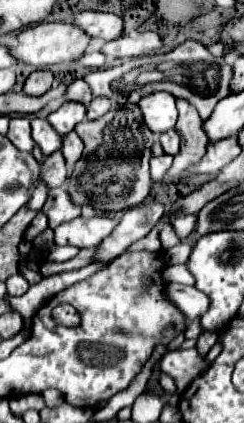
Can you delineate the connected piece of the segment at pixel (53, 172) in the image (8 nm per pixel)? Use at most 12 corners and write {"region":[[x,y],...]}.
{"region":[[60,151],[44,157],[42,181],[48,189],[64,185]]}

